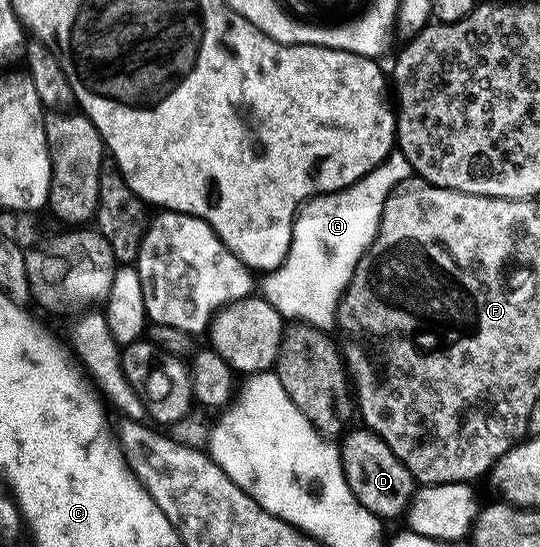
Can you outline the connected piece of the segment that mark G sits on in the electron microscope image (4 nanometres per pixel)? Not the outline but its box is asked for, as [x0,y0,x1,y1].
[263,151,411,330]

